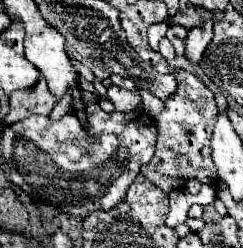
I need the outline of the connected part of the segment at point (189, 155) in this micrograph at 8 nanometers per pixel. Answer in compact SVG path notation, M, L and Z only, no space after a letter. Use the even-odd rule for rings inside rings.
M179 71L175 73L177 77L177 93L165 101L165 109L157 117L157 145L155 145L155 155L141 173L157 185L165 195L169 195L175 189L183 189L189 179L199 179L205 185L217 187L219 177L217 171L213 169L211 135L213 127L219 115L215 95L211 89L207 89L193 73Z

